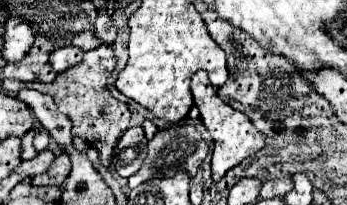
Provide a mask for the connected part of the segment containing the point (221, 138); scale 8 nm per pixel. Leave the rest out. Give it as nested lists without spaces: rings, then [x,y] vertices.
[[[198,71],[192,77],[190,91],[192,91],[192,97],[194,97],[194,105],[200,111],[200,119],[206,125],[206,129],[210,131],[212,141],[214,141],[214,151],[212,151],[212,179],[218,183],[226,175],[228,169],[236,167],[246,157],[250,157],[256,151],[260,151],[262,145],[264,145],[264,137],[262,137],[262,133],[256,131],[256,127],[250,123],[250,119],[244,113],[232,109],[228,103],[224,103],[216,95],[216,89],[210,85],[210,79],[208,79],[208,75],[204,71]]]

